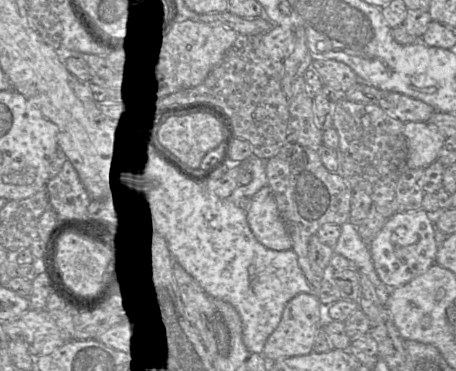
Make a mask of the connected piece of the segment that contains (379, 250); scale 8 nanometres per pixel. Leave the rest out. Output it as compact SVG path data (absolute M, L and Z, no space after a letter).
M420 209L394 213L368 246L378 277L390 288L396 288L409 283L436 264L439 244L435 225L427 211Z

